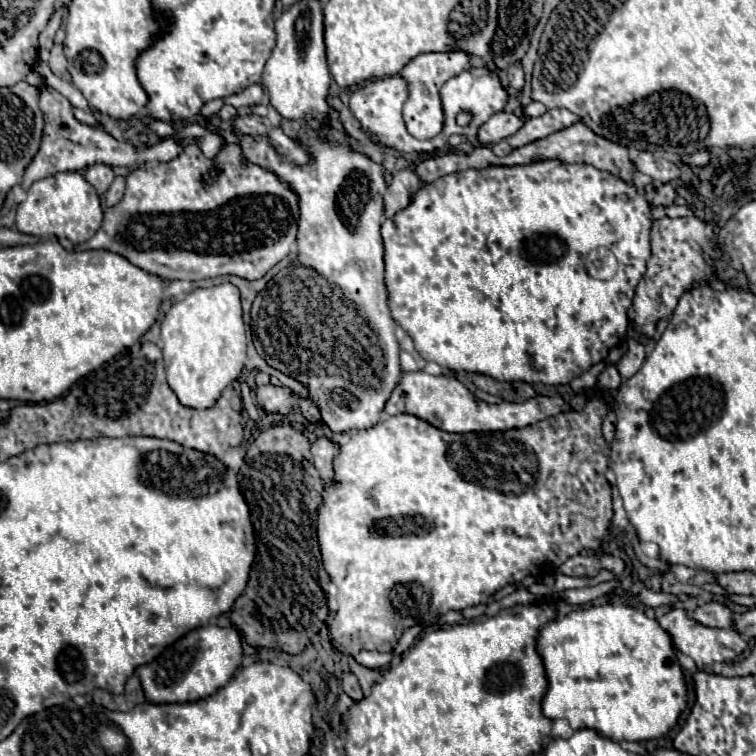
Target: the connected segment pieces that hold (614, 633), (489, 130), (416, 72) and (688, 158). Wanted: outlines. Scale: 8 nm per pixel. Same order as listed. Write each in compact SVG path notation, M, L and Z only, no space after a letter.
M600 605L600 607L588 607L588 609L580 609L580 611L572 611L562 619L556 619L548 625L542 627L540 637L538 637L538 651L542 653L544 659L544 667L548 673L548 693L542 701L542 711L548 719L566 719L570 723L572 729L582 729L582 727L590 727L598 733L602 733L604 737L612 739L612 741L650 741L650 739L660 739L664 735L670 733L670 729L678 723L680 713L686 709L686 701L688 701L688 687L686 687L686 679L684 679L684 671L676 659L676 647L672 643L670 633L666 633L656 619L646 617L642 611L636 611L634 607L626 607L626 605Z
M500 111L494 117L490 117L490 121L486 121L486 125L482 125L482 129L478 129L478 139L484 145L492 145L494 141L514 135L522 125L524 125L522 117Z
M444 51L444 53L422 53L410 61L402 69L402 77L410 85L410 97L404 105L404 121L416 139L432 139L436 137L442 127L444 127L444 111L442 111L442 101L440 101L440 85L446 83L450 77L462 73L470 65L470 53L468 51Z
M708 149L696 151L696 153L692 153L692 155L682 155L682 157L680 157L680 161L686 163L686 165L690 165L690 167L704 167L704 165L710 163L710 159L712 159L712 153L710 153Z

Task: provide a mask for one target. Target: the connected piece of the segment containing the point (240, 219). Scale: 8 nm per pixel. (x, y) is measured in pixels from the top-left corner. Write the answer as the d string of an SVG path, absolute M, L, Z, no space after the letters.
M190 141L182 157L136 169L126 177L126 193L122 201L104 209L100 231L88 241L88 249L108 249L120 253L136 267L162 279L208 279L220 275L236 275L242 279L262 279L288 253L298 235L298 195L270 169L250 163L242 155L238 143L224 143L216 157L208 159L196 141Z

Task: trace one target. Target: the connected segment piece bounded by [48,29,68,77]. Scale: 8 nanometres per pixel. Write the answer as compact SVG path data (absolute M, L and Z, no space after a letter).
M60 29L54 37L54 47L50 51L50 69L56 73L56 75L66 75L66 67L68 67L68 61L64 57L64 51L62 51L62 43L64 43L64 29Z

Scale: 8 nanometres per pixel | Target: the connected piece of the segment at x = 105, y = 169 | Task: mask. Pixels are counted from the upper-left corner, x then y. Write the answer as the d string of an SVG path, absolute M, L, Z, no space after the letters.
M94 163L94 165L86 167L84 177L86 177L86 181L90 181L98 189L98 193L106 193L110 183L114 181L114 171L104 163Z

